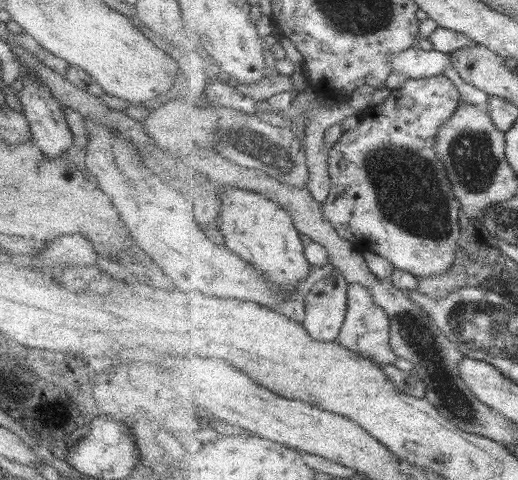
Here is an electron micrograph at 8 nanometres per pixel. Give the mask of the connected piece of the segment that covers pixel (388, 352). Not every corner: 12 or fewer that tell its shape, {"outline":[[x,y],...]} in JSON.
{"outline":[[349,285],[336,342],[394,365],[390,315],[369,288]]}

